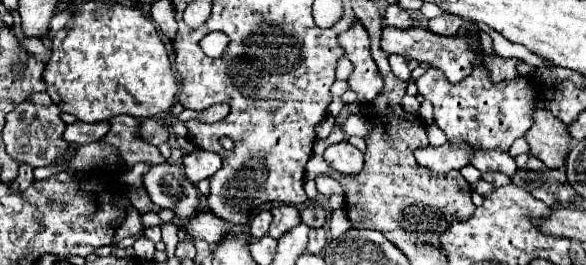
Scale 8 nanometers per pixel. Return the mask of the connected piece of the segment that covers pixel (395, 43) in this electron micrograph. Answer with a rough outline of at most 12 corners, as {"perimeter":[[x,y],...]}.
{"perimeter":[[383,26],[381,48],[429,62],[459,82],[473,70],[469,36]]}

